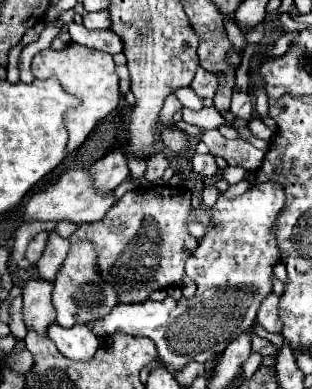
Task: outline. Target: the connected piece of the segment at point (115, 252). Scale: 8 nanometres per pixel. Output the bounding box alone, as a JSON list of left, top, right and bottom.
[69,185,211,303]

